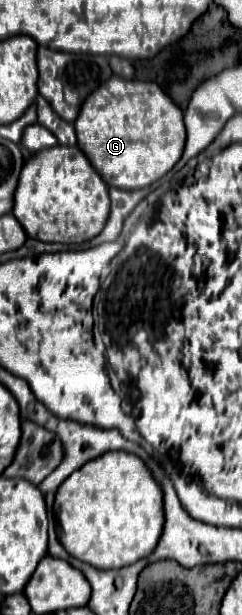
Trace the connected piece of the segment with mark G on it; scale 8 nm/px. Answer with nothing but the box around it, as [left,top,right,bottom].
[75,76,185,190]

